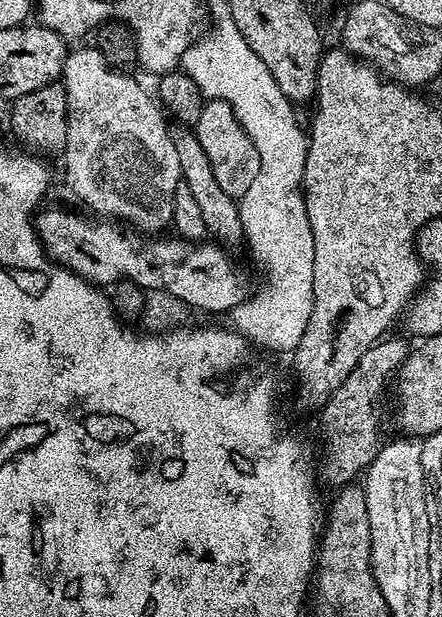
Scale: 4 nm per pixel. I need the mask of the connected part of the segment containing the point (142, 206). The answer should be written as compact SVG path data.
M93 45L82 46L79 50L71 49L66 55L66 63L62 69L60 84L66 93L66 107L68 108L68 136L66 137L66 149L64 159L66 158L66 178L70 181L70 186L74 189L74 194L86 206L91 206L93 213L98 216L105 216L111 220L121 220L129 224L133 229L139 232L145 232L147 235L154 236L165 226L169 227L174 221L174 193L180 185L182 173L180 172L180 160L176 156L176 147L172 144L170 135L170 126L168 125L167 115L164 113L161 105L156 101L155 95L150 94L137 82L130 78L129 73L119 72L106 64L104 56Z

